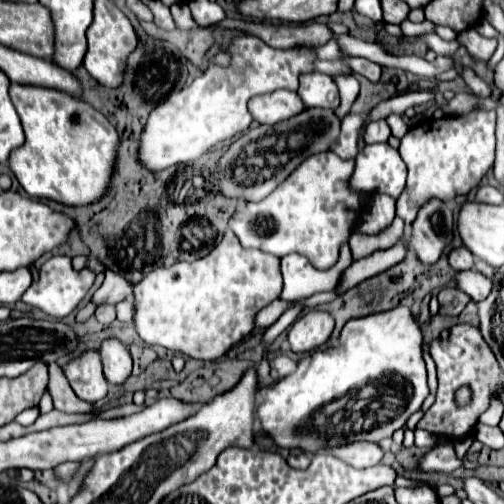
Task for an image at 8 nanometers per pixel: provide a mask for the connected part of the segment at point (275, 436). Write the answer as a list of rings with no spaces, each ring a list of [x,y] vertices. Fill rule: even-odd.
[[[397,306],[393,310],[387,312],[379,312],[379,314],[371,314],[371,316],[363,316],[363,318],[355,318],[349,320],[343,330],[341,330],[341,340],[339,346],[335,348],[327,348],[327,350],[317,350],[311,356],[303,358],[297,366],[297,370],[285,378],[281,378],[277,384],[263,388],[259,392],[259,406],[257,406],[257,416],[261,420],[263,426],[263,434],[267,434],[277,446],[281,448],[303,448],[309,454],[317,452],[317,450],[325,450],[327,446],[337,446],[337,444],[345,444],[345,442],[353,442],[353,440],[367,440],[367,442],[379,442],[381,438],[389,438],[395,430],[403,428],[407,418],[417,412],[423,404],[423,400],[427,398],[429,388],[425,384],[425,360],[423,360],[423,334],[419,328],[417,318],[411,314],[411,310],[407,306]]]

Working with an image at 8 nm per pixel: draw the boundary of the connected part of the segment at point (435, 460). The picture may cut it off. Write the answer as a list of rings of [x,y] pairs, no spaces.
[[[439,442],[435,448],[431,448],[431,452],[427,452],[421,458],[421,464],[419,464],[419,468],[425,472],[437,470],[445,474],[451,474],[459,466],[463,466],[463,460],[455,456],[455,448],[451,442]]]

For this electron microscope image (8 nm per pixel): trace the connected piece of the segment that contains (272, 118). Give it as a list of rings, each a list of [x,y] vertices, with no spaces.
[[[275,90],[249,100],[249,112],[259,124],[277,124],[293,114],[299,114],[303,108],[301,98],[297,98],[293,90]]]

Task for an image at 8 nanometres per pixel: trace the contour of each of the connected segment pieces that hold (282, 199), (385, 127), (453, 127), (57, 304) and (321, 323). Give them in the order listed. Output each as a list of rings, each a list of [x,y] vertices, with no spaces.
[[[333,152],[309,156],[269,196],[239,208],[231,216],[229,228],[245,248],[259,248],[281,258],[297,252],[307,256],[313,266],[329,268],[337,262],[339,248],[349,240],[361,212],[365,212],[365,206],[361,206],[365,192],[349,186],[353,168],[355,160],[341,160]]]
[[[375,120],[367,132],[365,132],[365,142],[367,144],[375,144],[375,142],[387,142],[391,130],[389,130],[389,124],[385,120]]]
[[[495,110],[489,112],[471,112],[465,116],[443,116],[441,120],[425,118],[423,122],[409,128],[409,132],[401,138],[399,154],[405,160],[409,168],[409,178],[403,194],[397,198],[397,216],[403,218],[403,222],[413,222],[417,216],[417,210],[431,198],[439,198],[443,202],[453,200],[457,196],[469,194],[481,178],[487,174],[487,170],[495,162]]]
[[[53,256],[47,260],[39,270],[39,280],[33,280],[33,284],[27,288],[27,292],[21,296],[23,302],[43,310],[51,318],[63,318],[69,312],[75,310],[75,306],[83,300],[87,290],[91,288],[91,282],[95,280],[95,272],[87,266],[83,270],[75,270],[69,256]]]
[[[311,310],[301,316],[289,330],[289,344],[293,352],[311,352],[325,344],[333,332],[333,318],[329,312]]]

